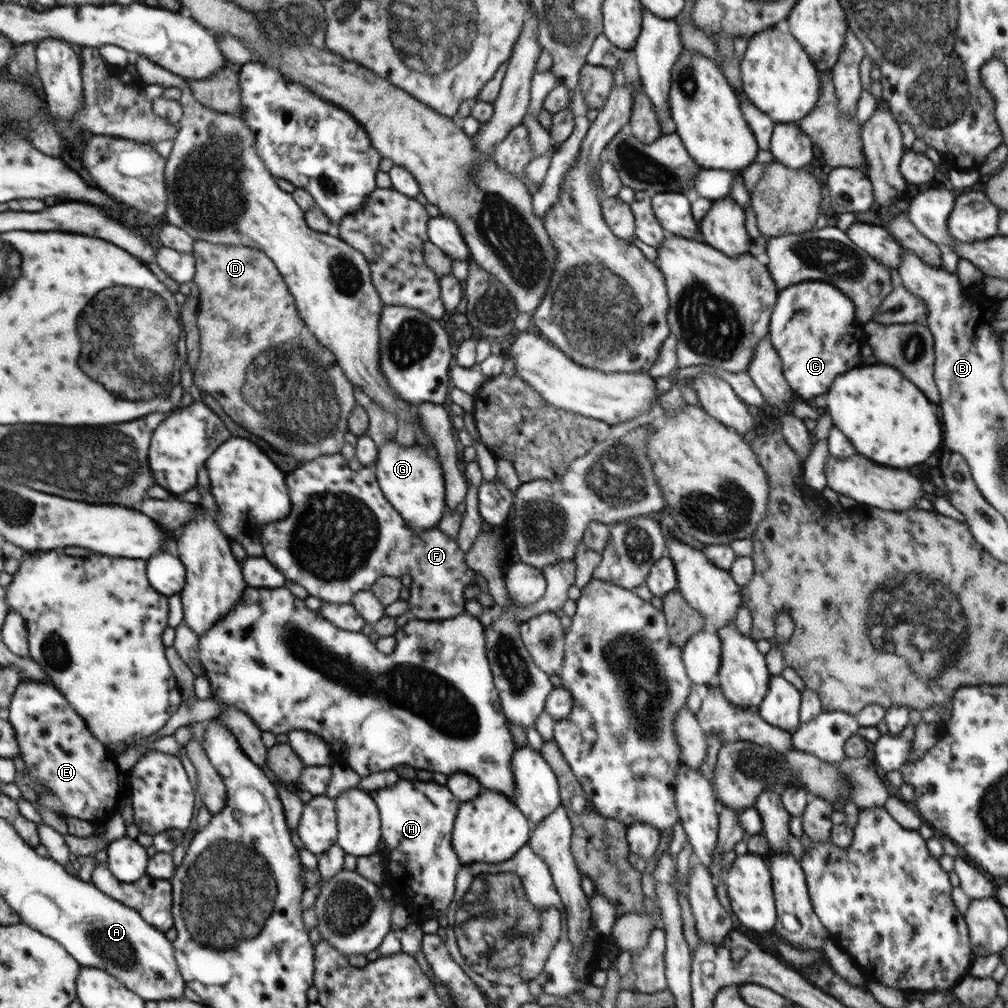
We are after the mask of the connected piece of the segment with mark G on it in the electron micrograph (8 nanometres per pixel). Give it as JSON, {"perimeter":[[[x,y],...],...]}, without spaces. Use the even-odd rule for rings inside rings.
{"perimeter":[[[390,438],[379,446],[375,468],[379,488],[408,524],[408,529],[422,533],[439,526],[445,506],[445,479],[439,459],[432,459],[428,451],[420,449],[417,444],[401,446]]]}

